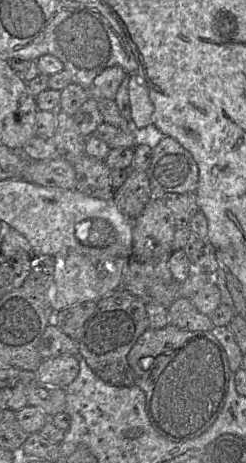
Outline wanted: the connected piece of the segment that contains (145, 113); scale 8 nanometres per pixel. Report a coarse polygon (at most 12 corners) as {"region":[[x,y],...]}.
{"region":[[128,73],[133,129],[152,123],[153,104],[141,76]]}

